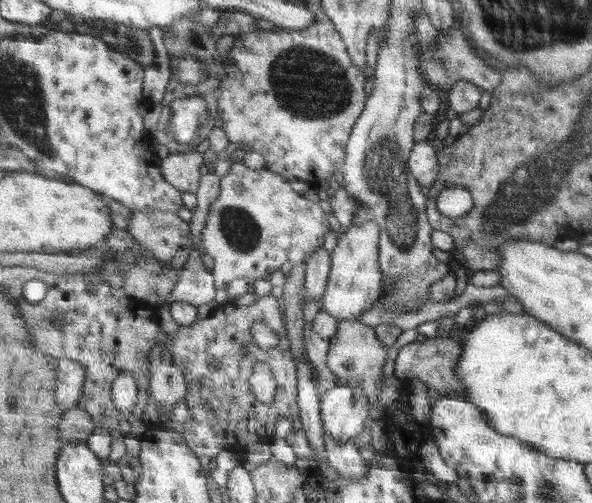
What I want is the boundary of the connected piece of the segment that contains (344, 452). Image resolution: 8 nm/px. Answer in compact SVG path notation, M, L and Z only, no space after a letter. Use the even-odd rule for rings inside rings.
M328 432L324 433L327 462L338 471L340 477L358 482L366 474L368 463L362 459L352 440L337 441Z

